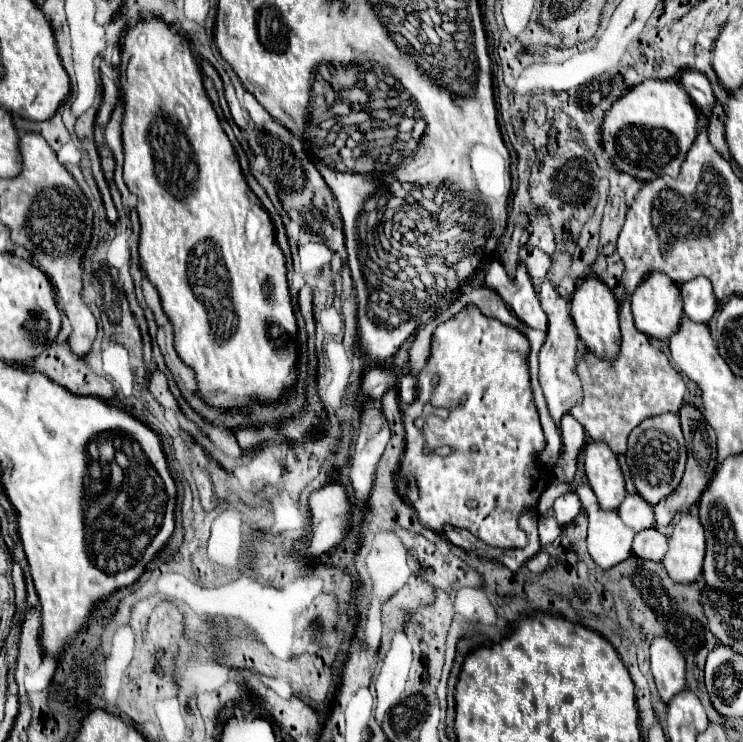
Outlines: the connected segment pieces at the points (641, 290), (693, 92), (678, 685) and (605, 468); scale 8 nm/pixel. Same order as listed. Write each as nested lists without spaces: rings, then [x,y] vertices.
[[[650,272],[648,276],[642,278],[636,292],[632,294],[632,314],[634,324],[640,332],[644,332],[650,338],[666,340],[672,332],[678,330],[678,324],[682,320],[682,298],[678,284],[674,284],[662,272]]]
[[[684,70],[678,76],[678,82],[682,88],[686,88],[688,96],[692,98],[692,102],[700,108],[700,110],[708,110],[714,104],[714,92],[710,88],[710,82],[704,74],[696,72],[696,70]]]
[[[654,638],[650,646],[650,662],[658,692],[664,702],[670,702],[686,686],[686,660],[670,640]]]
[[[590,440],[582,450],[588,482],[598,498],[600,508],[616,510],[624,496],[624,478],[616,460],[616,454],[604,442]]]

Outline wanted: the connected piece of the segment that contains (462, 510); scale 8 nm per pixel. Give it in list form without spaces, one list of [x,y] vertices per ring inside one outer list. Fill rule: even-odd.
[[[466,306],[460,314],[442,322],[434,330],[430,358],[418,374],[416,400],[406,410],[406,452],[400,466],[400,474],[404,474],[410,482],[408,502],[416,510],[422,526],[442,532],[444,524],[452,524],[468,530],[488,546],[524,548],[526,534],[518,526],[518,518],[522,510],[538,504],[548,484],[548,476],[544,474],[544,486],[538,486],[542,472],[538,470],[536,454],[546,446],[546,438],[530,390],[528,352],[530,344],[522,332],[496,318],[484,316],[476,306]],[[424,404],[450,410],[450,416],[442,420],[444,432],[440,440],[430,430],[416,428],[414,424],[416,418],[422,416]],[[438,446],[448,446],[450,452],[444,456],[436,454]]]

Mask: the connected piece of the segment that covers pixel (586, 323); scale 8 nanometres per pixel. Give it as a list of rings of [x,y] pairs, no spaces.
[[[588,276],[584,278],[574,294],[572,294],[572,320],[578,328],[580,340],[586,344],[588,350],[592,350],[596,356],[602,358],[616,358],[620,352],[620,328],[618,328],[618,300],[612,296],[610,286],[606,286],[600,278]]]

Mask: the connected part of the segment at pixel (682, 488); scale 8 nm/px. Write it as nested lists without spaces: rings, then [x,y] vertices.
[[[684,404],[678,412],[680,420],[682,420],[682,432],[684,432],[684,438],[686,438],[686,448],[688,448],[688,464],[686,464],[686,472],[684,472],[684,478],[680,482],[680,486],[664,500],[660,500],[656,506],[654,506],[654,520],[658,526],[666,526],[672,516],[682,510],[682,508],[688,508],[692,506],[694,502],[700,500],[708,480],[712,478],[714,474],[714,468],[716,468],[716,436],[714,436],[714,430],[712,426],[706,424],[702,412],[694,406],[694,404]]]

